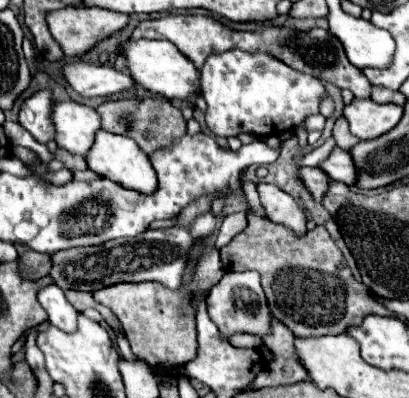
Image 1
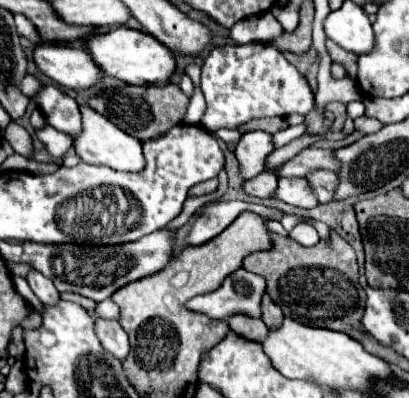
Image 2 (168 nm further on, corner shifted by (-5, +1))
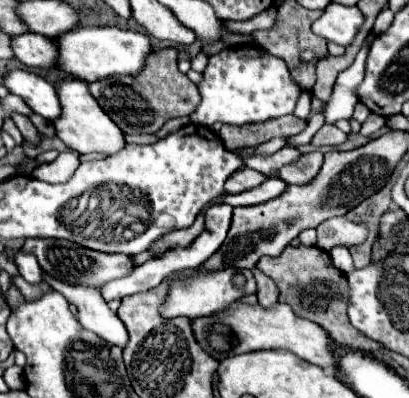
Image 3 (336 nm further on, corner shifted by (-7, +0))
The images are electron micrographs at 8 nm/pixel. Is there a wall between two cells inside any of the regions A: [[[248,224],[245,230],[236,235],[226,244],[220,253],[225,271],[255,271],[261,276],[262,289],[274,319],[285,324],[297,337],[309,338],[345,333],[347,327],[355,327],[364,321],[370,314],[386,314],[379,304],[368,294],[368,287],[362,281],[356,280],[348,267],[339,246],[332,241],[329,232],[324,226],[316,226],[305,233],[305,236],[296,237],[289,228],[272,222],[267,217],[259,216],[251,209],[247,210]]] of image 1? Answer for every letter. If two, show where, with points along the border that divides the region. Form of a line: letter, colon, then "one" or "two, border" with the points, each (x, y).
A: one

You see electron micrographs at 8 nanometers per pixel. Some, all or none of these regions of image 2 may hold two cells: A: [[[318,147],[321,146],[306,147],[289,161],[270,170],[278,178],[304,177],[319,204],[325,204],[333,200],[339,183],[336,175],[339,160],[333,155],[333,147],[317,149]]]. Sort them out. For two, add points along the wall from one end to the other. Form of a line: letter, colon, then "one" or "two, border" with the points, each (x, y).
A: two, border (335, 172), (328, 169), (316, 169), (310, 170), (303, 176)

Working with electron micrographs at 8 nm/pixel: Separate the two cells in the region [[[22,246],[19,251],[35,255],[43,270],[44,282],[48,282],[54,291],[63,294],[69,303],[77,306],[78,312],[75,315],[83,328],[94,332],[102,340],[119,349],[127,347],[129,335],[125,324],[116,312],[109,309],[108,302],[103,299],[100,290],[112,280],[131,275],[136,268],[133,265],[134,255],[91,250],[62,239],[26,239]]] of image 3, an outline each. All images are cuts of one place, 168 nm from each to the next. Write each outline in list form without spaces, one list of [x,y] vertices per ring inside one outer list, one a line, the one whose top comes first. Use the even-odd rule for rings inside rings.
[[[26,239],[19,251],[35,255],[37,263],[41,266],[43,273],[52,276],[54,280],[63,283],[78,285],[80,287],[103,289],[112,280],[124,278],[131,275],[136,268],[133,265],[133,256],[123,253],[107,253],[98,250],[83,248],[79,244],[62,239]]]
[[[47,273],[43,276],[44,282],[48,282],[54,291],[63,294],[69,303],[77,306],[78,312],[75,315],[83,328],[94,332],[102,340],[119,349],[127,347],[129,335],[125,324],[116,312],[109,309],[108,302],[103,299],[100,290],[63,283],[54,280]]]

